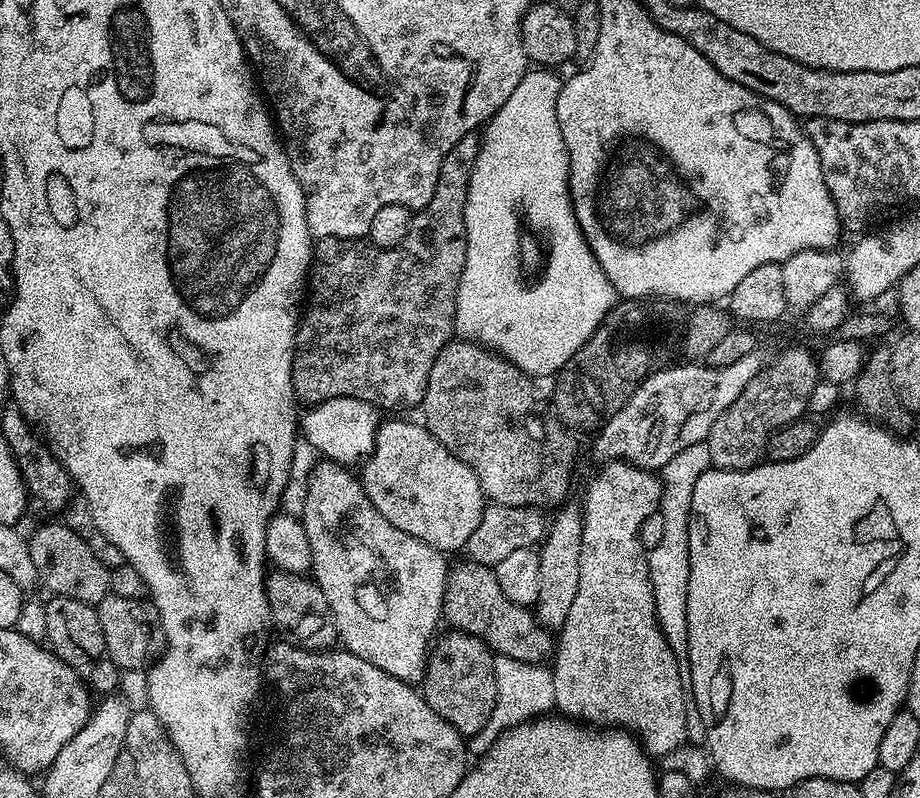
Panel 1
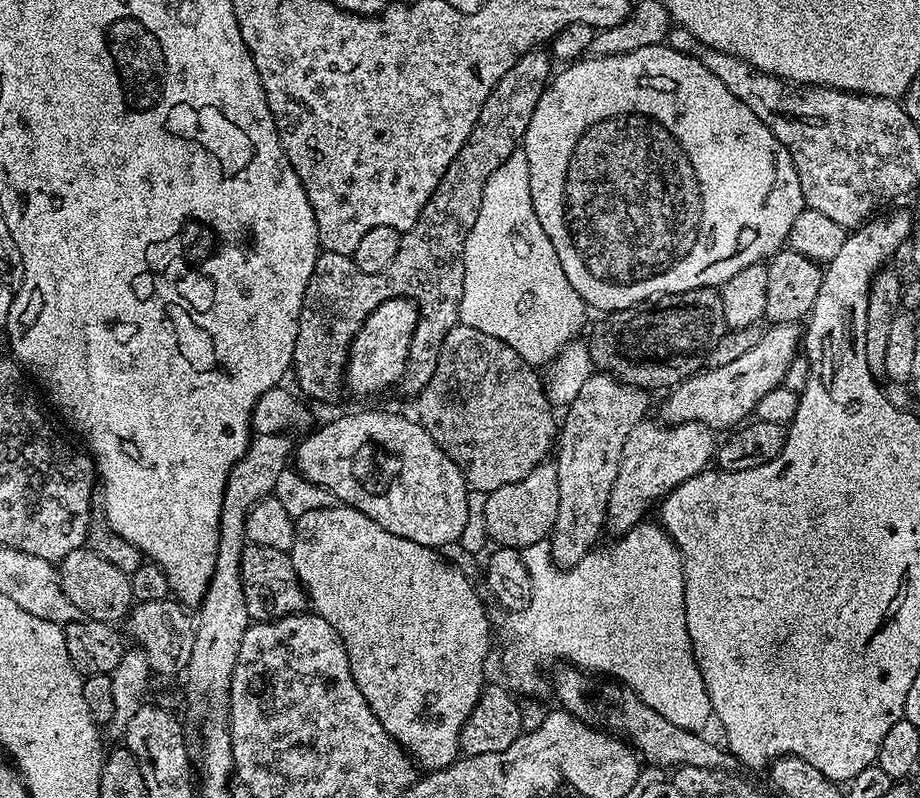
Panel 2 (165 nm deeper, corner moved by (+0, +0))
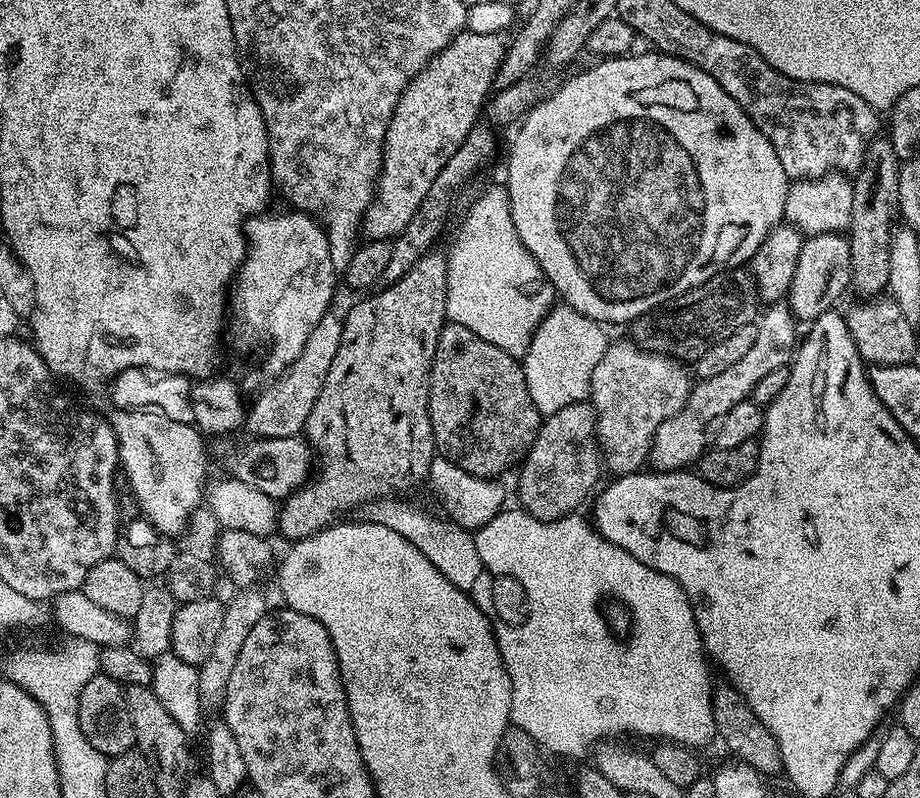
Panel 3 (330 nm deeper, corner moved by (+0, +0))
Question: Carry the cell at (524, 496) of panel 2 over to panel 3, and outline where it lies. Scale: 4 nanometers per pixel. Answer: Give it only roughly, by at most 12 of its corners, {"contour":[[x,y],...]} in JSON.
{"contour":[[591,403],[543,417],[519,507],[564,520],[601,483]]}

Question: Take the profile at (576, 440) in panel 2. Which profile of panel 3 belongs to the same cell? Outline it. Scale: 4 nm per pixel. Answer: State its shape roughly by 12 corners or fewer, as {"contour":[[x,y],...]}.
{"contour":[[613,339],[590,403],[613,477],[639,472],[694,380]]}

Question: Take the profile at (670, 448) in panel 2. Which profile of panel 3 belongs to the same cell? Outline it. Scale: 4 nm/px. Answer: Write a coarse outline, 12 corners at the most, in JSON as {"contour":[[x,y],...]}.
{"contour":[[784,302],[763,309],[754,346],[715,378],[652,439],[655,471],[695,465],[714,425],[749,399],[798,347]]}

